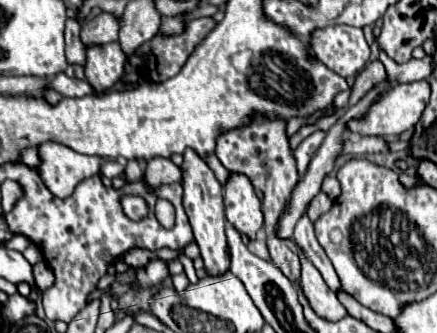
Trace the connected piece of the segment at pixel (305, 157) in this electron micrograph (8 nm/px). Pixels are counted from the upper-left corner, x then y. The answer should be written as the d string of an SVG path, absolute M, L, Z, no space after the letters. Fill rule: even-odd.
M316 131L316 133L312 133L310 137L306 137L306 139L296 147L294 159L296 159L296 167L298 167L298 175L300 175L300 177L304 177L304 173L306 173L312 157L314 157L314 153L318 151L324 135L326 135L326 133Z

